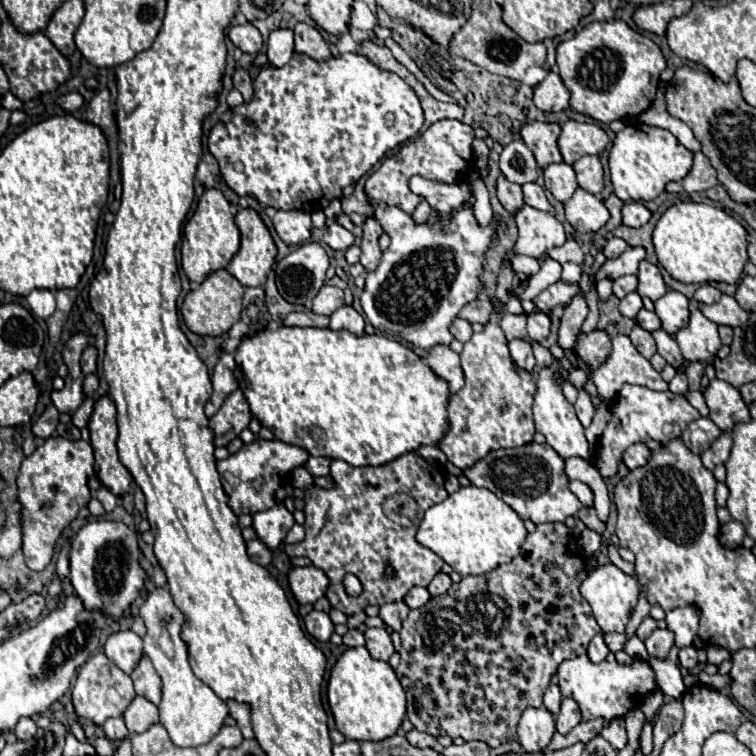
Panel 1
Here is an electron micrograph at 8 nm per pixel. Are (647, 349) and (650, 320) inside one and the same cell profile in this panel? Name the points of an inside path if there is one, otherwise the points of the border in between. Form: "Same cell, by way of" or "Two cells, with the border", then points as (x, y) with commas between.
Two cells, with the border (636, 325), (639, 325), (641, 326), (641, 328), (644, 328), (645, 330), (648, 330), (652, 333)

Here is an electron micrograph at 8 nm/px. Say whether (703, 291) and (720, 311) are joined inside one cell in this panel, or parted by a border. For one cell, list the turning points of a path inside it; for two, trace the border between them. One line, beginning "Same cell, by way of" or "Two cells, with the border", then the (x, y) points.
Two cells, with the border (697, 305), (715, 304), (715, 302), (718, 302), (721, 299), (722, 294)

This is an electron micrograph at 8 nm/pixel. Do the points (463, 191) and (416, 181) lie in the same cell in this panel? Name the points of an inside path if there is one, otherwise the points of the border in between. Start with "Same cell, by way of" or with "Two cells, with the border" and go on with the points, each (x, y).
Same cell, by way of (462, 193)

